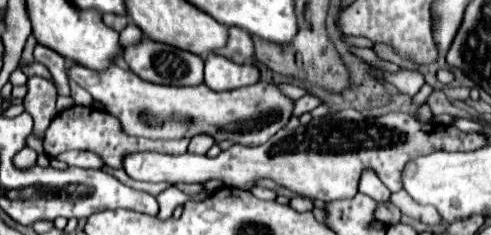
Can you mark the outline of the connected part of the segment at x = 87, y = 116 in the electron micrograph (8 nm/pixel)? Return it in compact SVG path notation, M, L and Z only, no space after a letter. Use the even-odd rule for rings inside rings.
M74 105L62 113L58 113L54 117L54 121L50 123L48 131L46 131L46 139L44 139L44 151L50 157L56 157L64 151L72 151L72 149L80 149L80 151L92 151L96 153L102 161L104 161L103 171L115 176L124 185L138 189L138 191L146 191L150 195L158 195L162 193L166 187L170 187L168 183L142 183L142 181L134 181L130 179L120 167L122 167L122 157L124 153L134 153L134 151L162 151L162 153L186 153L190 139L162 139L162 141L154 141L154 139L144 139L144 137L132 137L128 133L124 133L120 121L106 113L106 111L98 111L94 107L80 107Z

